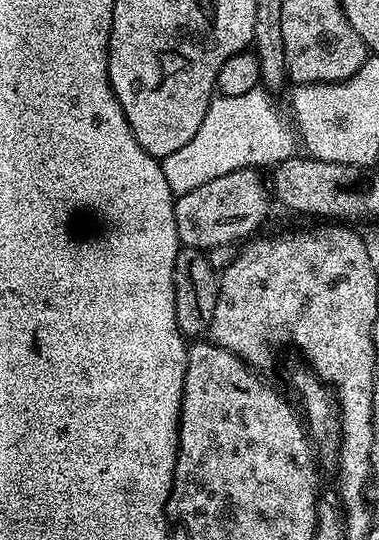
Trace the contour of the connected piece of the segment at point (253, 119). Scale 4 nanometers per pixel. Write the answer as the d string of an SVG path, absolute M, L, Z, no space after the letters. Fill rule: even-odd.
M259 85L248 89L248 93L240 93L240 97L218 95L210 100L208 113L204 113L204 121L200 121L192 141L161 160L164 181L168 181L174 196L192 193L192 189L200 189L200 185L216 181L216 177L245 167L269 168L295 154L294 135L282 120L277 105L270 103L269 94L265 86Z

